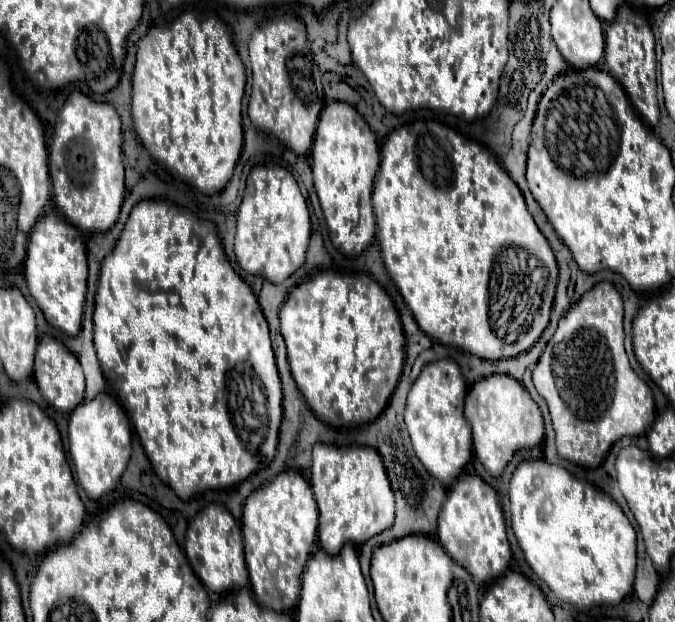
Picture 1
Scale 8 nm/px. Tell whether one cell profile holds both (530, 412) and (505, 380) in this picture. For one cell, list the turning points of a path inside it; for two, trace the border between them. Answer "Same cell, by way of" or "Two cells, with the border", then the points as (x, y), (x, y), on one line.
Same cell, by way of (519, 398)

